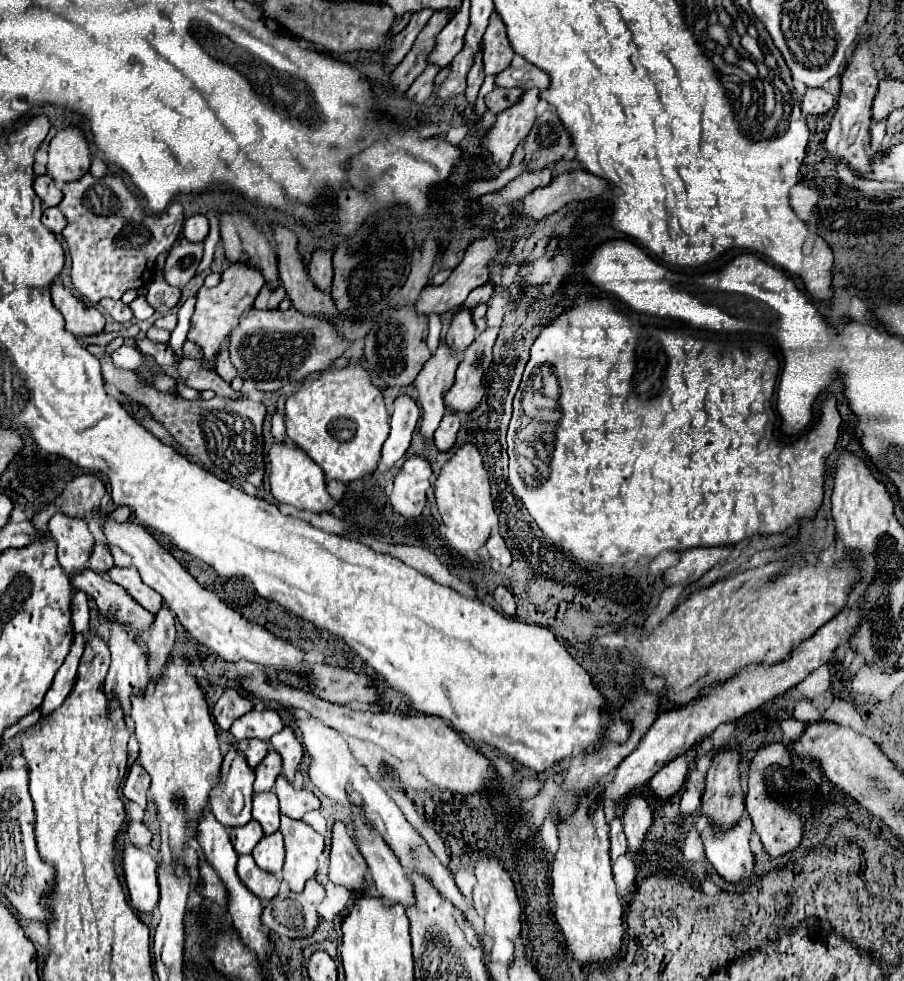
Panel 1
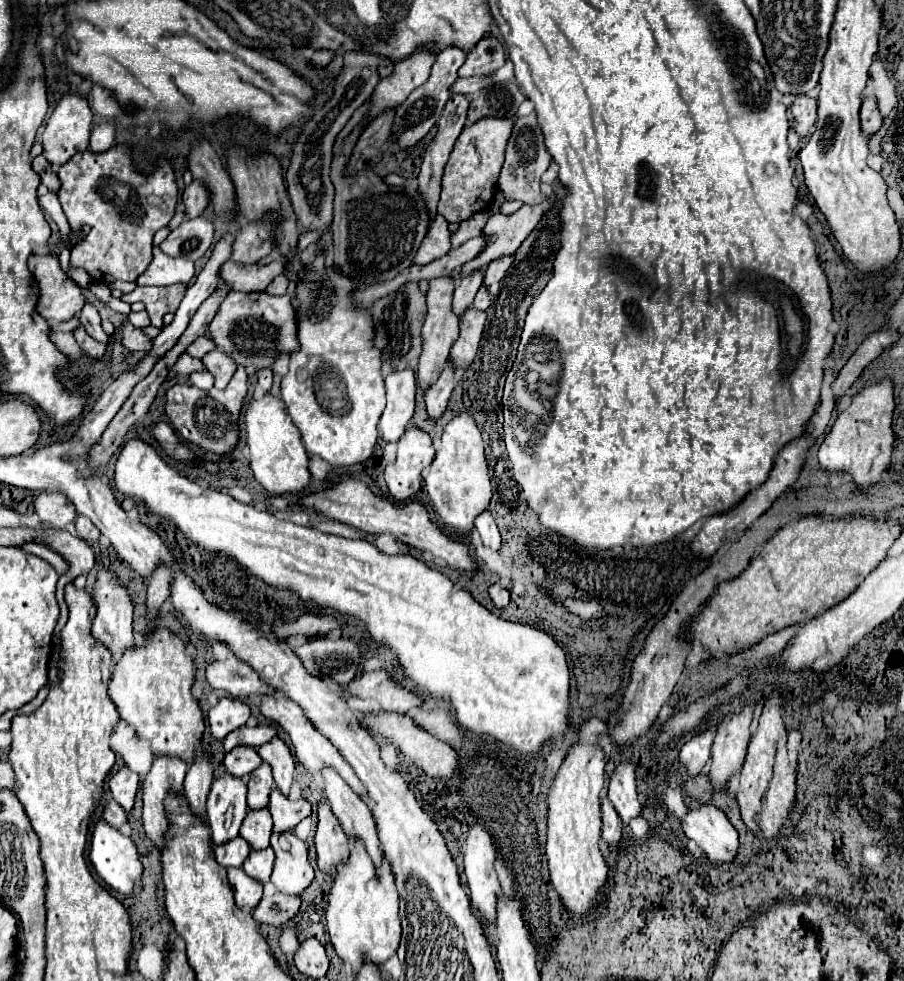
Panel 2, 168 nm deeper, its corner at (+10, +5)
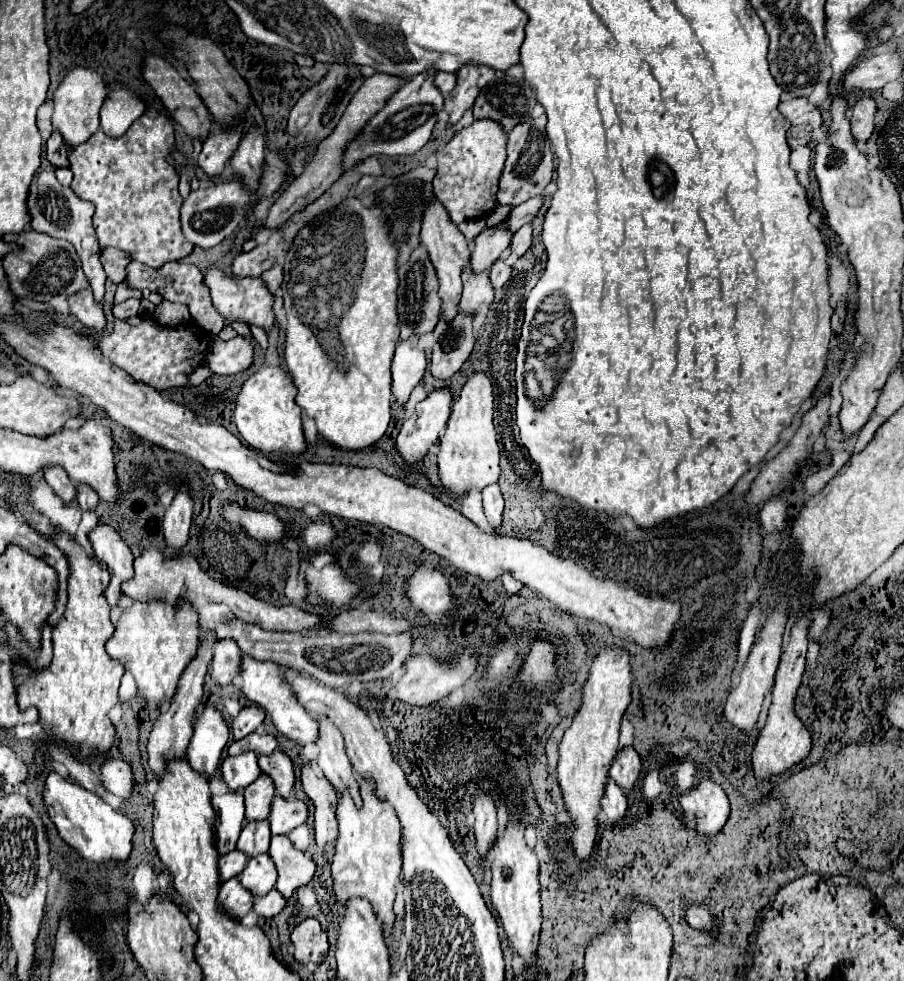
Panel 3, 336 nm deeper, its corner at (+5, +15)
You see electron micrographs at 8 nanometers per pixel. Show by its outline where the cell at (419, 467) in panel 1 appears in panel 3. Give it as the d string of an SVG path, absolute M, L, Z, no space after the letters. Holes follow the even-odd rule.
M435 388L423 402L417 404L415 412L403 422L397 436L397 448L405 462L415 464L427 454L439 438L439 432L445 430L451 406L453 394L449 388Z

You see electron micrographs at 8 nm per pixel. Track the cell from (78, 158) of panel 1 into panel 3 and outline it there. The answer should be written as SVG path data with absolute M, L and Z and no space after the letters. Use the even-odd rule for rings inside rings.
M73 68L69 70L53 94L55 112L53 128L63 134L63 140L71 146L79 146L99 128L99 108L107 98L107 82L101 74L91 68Z

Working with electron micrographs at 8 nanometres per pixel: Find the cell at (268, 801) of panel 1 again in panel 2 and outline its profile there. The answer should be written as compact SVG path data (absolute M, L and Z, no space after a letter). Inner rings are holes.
M268 808L248 810L240 828L240 836L250 844L250 848L260 850L270 846L270 834L272 834L272 816L268 814Z

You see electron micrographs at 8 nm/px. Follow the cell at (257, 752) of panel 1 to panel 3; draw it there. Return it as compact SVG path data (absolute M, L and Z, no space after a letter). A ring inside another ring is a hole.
M243 752L239 756L227 756L221 762L221 778L227 784L227 790L241 792L261 774L257 766L257 756L253 752Z

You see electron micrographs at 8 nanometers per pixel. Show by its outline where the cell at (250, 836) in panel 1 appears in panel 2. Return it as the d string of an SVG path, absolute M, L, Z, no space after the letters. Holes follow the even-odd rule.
M236 836L232 842L226 842L224 846L214 846L216 860L222 866L236 866L236 868L240 868L244 858L248 856L248 852L250 852L250 846L240 836Z

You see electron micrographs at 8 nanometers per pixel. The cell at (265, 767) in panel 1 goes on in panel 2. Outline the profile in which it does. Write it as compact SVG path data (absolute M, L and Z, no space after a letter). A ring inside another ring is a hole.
M262 762L260 768L256 768L250 774L248 780L248 806L250 808L264 808L268 804L268 794L272 790L272 768Z

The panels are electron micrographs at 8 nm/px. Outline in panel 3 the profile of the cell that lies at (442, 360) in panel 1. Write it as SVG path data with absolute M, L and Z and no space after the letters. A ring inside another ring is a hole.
M433 196L423 212L423 222L421 222L421 240L429 250L431 262L437 270L439 276L439 296L443 300L443 316L447 320L453 320L453 316L457 314L457 304L461 298L461 270L463 266L469 264L469 244L465 240L465 236L459 232L457 224L453 224L449 220L449 212L445 212L445 206Z

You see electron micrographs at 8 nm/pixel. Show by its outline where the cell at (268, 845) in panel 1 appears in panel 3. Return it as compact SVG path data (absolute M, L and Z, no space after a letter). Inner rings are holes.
M267 854L255 856L247 862L245 870L239 874L241 886L253 892L253 898L265 896L277 882L277 870Z

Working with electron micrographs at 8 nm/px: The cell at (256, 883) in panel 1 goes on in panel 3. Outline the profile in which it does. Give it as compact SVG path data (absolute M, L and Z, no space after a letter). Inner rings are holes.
M231 878L221 886L217 902L225 914L233 914L237 920L241 920L253 906L251 892L239 884L239 878Z

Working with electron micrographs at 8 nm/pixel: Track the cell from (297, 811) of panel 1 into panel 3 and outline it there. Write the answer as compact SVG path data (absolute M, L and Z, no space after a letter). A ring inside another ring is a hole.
M275 798L269 814L269 828L275 836L287 836L293 828L307 820L307 806L301 800Z

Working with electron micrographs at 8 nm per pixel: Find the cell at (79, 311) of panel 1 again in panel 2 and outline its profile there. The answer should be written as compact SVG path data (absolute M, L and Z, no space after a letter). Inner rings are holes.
M36 250L28 260L28 268L40 286L40 316L46 320L66 322L84 308L86 300L80 286L62 272L58 258L48 256L44 250Z

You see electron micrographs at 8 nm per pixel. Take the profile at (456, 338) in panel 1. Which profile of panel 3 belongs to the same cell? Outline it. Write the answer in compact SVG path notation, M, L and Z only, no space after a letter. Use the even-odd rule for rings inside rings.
M497 224L483 230L475 238L475 250L471 254L471 266L475 272L487 270L511 244L513 234L509 232L507 224Z

